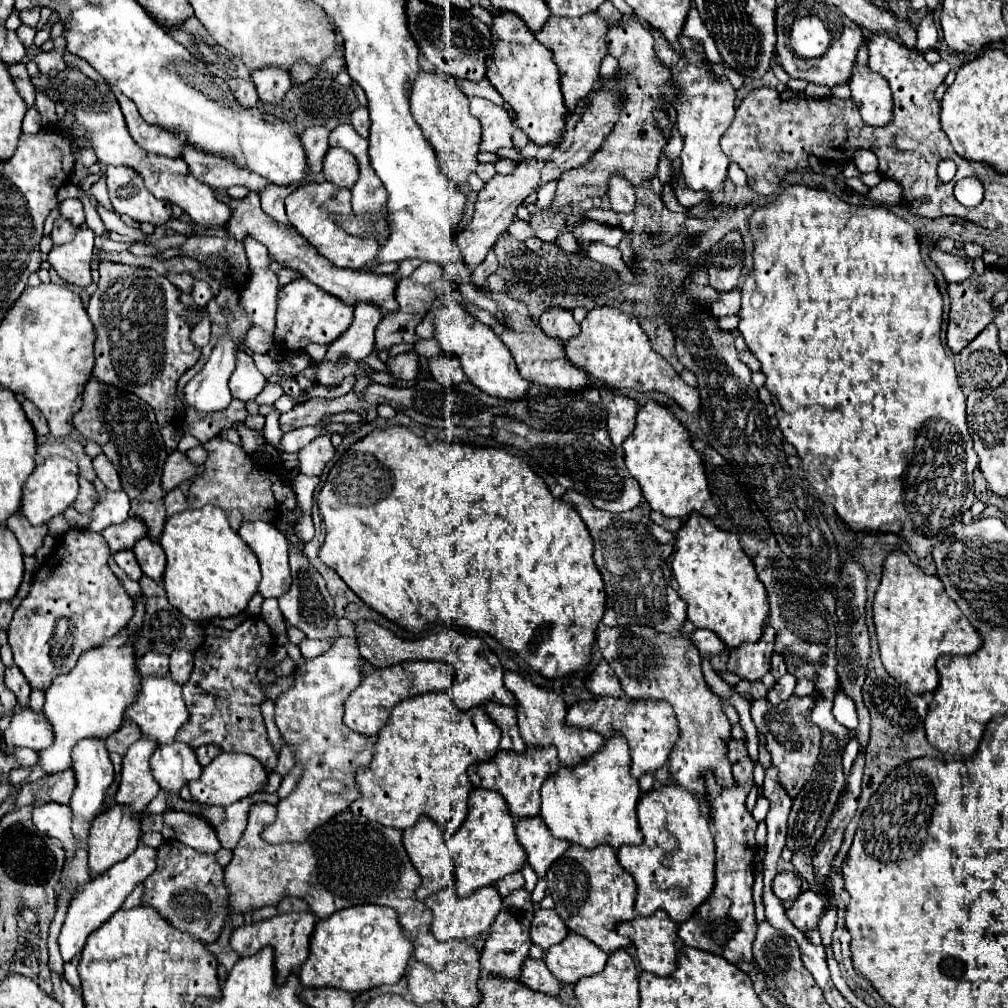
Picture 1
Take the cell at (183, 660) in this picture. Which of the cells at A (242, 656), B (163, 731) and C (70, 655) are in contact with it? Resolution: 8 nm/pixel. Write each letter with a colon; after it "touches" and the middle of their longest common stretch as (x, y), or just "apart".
A: touches (191, 670)
B: touches (174, 681)
C: apart

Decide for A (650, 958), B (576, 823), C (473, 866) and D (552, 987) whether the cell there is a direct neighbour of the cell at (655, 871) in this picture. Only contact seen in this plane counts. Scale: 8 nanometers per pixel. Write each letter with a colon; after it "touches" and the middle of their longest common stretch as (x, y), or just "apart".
A: touches (656, 911)
B: touches (639, 828)
C: apart
D: apart

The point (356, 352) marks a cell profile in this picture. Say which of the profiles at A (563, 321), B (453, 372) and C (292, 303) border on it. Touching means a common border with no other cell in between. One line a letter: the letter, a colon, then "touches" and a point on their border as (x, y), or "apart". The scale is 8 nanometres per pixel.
A: apart
B: apart
C: touches (346, 329)

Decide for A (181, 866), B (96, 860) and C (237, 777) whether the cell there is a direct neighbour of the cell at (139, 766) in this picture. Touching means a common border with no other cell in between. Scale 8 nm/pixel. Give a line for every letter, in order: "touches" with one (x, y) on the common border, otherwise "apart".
A: apart
B: touches (128, 809)
C: apart

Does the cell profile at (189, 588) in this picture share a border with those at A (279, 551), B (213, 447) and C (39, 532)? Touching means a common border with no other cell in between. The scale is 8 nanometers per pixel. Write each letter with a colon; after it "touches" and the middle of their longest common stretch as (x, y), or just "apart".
A: touches (255, 557)
B: touches (221, 509)
C: apart

